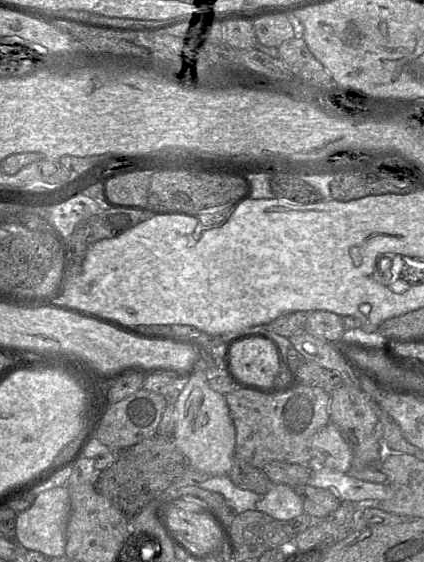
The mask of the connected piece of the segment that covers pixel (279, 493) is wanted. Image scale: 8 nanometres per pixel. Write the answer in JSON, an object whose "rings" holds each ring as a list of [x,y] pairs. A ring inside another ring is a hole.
{"rings":[[[273,483],[256,503],[255,509],[280,520],[289,521],[304,512],[302,499],[286,484]]]}

